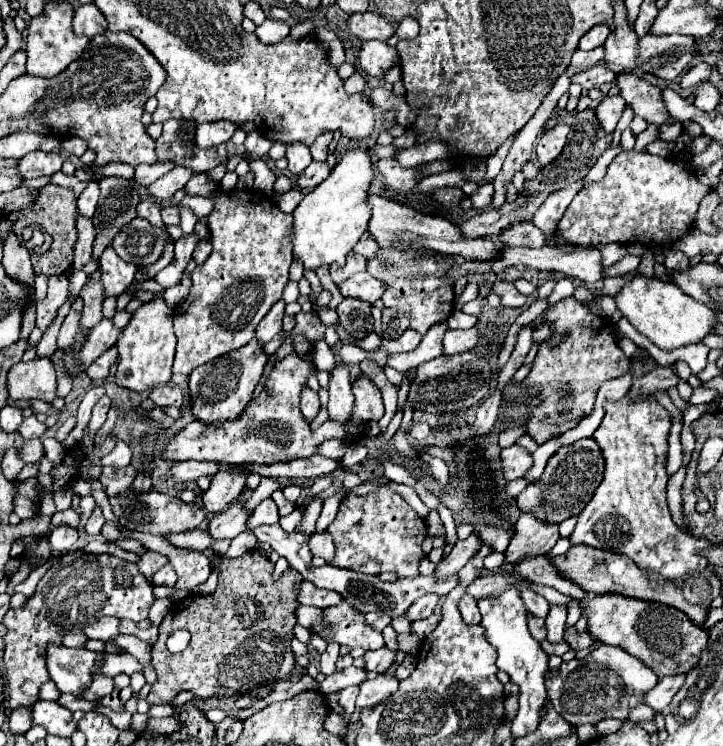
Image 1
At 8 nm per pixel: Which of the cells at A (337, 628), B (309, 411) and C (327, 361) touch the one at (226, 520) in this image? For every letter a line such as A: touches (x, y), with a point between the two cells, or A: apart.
A: apart
B: apart
C: apart

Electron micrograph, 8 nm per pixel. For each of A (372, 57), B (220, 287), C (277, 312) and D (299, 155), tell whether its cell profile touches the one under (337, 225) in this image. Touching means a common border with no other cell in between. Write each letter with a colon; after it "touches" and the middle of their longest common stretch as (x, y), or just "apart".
A: apart
B: touches (292, 235)
C: apart
D: apart

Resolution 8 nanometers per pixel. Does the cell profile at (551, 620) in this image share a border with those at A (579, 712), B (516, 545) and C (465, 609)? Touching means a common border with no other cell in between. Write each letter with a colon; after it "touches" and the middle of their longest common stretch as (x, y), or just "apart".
A: apart
B: apart
C: apart

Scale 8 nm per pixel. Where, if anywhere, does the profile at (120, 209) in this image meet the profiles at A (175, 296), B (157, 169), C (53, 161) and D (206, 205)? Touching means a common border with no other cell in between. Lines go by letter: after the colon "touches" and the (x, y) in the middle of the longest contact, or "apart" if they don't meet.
A: apart
B: touches (137, 183)
C: apart
D: apart

